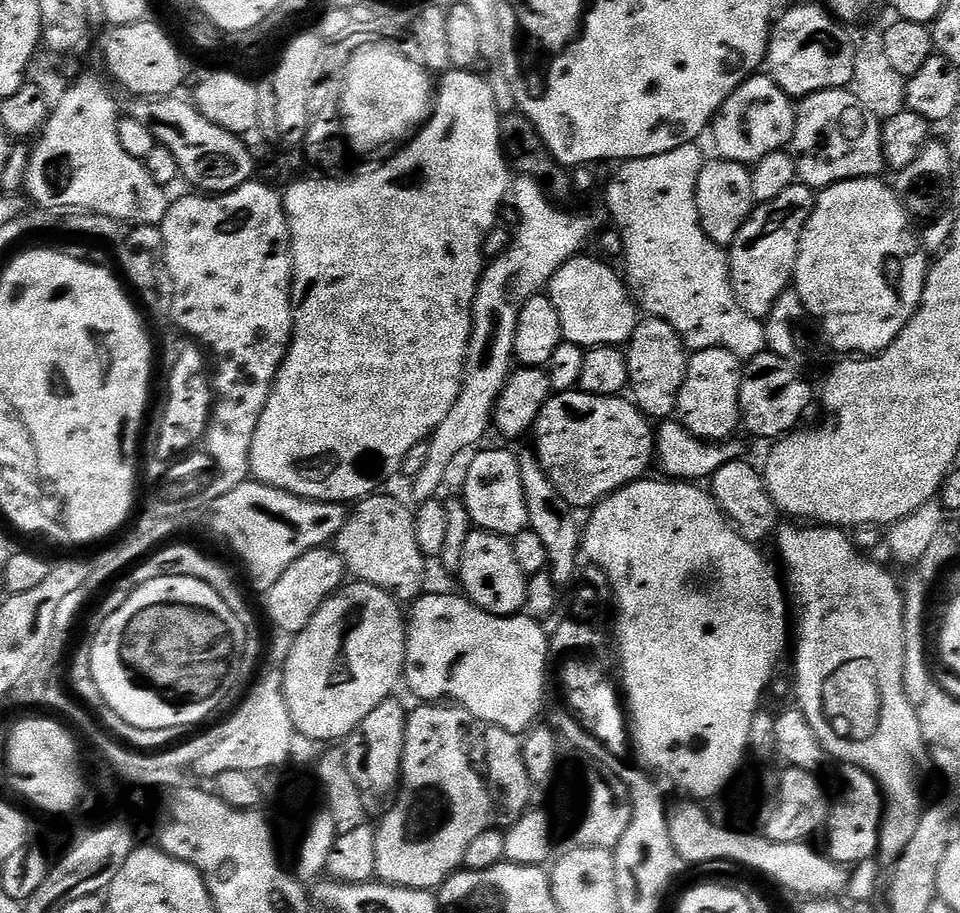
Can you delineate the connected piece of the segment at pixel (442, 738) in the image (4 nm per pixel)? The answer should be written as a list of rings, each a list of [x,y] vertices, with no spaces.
[[[424,702],[420,708],[412,708],[408,714],[408,725],[406,726],[406,742],[404,743],[404,753],[402,754],[402,766],[400,767],[400,786],[398,789],[398,797],[400,796],[400,832],[383,832],[377,831],[376,834],[376,876],[383,883],[394,884],[398,888],[419,888],[421,890],[436,890],[440,885],[457,871],[464,863],[464,855],[470,846],[470,842],[474,842],[474,838],[478,838],[478,834],[482,834],[488,827],[492,816],[492,800],[488,797],[490,793],[489,785],[486,783],[485,777],[482,775],[481,769],[472,765],[472,756],[468,753],[467,744],[472,744],[481,739],[482,725],[464,708],[459,706],[445,706],[440,702]]]

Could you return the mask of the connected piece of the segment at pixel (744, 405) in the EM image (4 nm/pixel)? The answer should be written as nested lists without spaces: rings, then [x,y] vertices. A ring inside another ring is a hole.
[[[767,350],[759,352],[754,359],[743,365],[744,377],[740,383],[740,418],[743,427],[749,428],[756,436],[767,442],[775,442],[788,435],[797,427],[804,416],[804,410],[812,404],[812,388],[804,381],[805,373],[795,368],[790,362],[778,358],[778,354]]]

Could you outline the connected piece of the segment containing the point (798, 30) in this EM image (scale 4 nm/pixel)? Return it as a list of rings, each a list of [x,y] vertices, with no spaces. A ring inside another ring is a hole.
[[[823,3],[796,4],[773,23],[768,38],[766,72],[787,96],[803,98],[822,90],[848,88],[854,78],[854,60],[851,31]]]

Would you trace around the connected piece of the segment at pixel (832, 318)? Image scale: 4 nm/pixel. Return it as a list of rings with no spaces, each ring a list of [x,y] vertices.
[[[880,178],[847,180],[823,189],[816,196],[816,206],[800,239],[794,291],[818,322],[827,343],[844,352],[840,354],[885,352],[902,334],[910,318],[914,318],[928,277],[930,256],[920,242],[914,221],[904,209],[904,201],[882,181]]]

